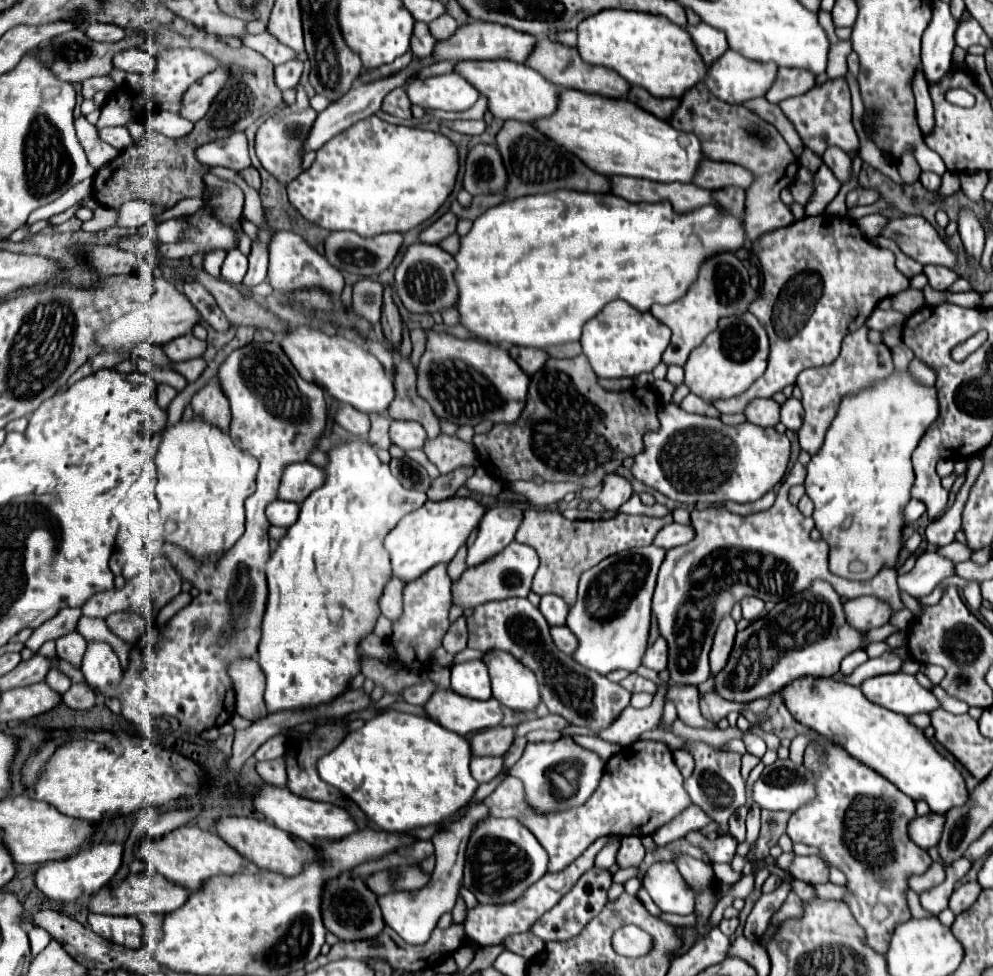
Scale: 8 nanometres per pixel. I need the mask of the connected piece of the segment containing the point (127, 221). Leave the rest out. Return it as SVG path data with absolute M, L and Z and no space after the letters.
M130 200L124 202L120 208L116 208L118 218L116 218L116 226L120 228L142 228L144 224L150 222L150 218L158 212L162 212L164 208L160 206L150 206L142 200Z

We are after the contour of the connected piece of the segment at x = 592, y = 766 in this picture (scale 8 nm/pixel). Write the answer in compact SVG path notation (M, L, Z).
M562 736L562 738L554 740L554 742L530 742L526 746L522 758L510 768L510 774L512 776L522 778L524 788L526 788L526 800L538 812L564 812L568 808L574 808L574 806L584 804L590 798L590 794L594 792L594 788L598 786L598 782L602 778L602 772L604 772L604 760L596 752L578 746L568 736Z

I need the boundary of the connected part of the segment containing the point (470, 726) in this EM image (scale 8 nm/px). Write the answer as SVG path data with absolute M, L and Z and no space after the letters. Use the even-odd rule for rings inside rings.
M436 690L424 704L424 712L442 728L468 736L470 732L480 732L494 728L502 722L500 704L490 698L486 702L462 698L454 690Z

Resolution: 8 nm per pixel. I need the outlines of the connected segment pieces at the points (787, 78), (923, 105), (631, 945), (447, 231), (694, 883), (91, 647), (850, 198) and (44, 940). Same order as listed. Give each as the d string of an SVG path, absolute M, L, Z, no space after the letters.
M780 68L776 82L766 92L768 102L782 102L790 96L800 96L816 84L816 76L800 68Z
M918 70L914 76L914 96L916 96L916 112L918 112L918 126L922 134L930 134L934 130L934 108L932 108L932 98L926 86L926 80L922 78L922 72Z
M634 924L618 928L612 936L612 948L622 956L630 956L630 958L646 956L652 950L652 946L654 946L652 936L642 932Z
M446 212L440 220L436 220L430 228L426 228L420 234L420 240L426 244L438 244L442 242L446 236L456 232L456 224L458 224L458 216L454 212Z
M674 854L674 864L678 866L682 878L686 880L686 884L692 890L704 890L714 880L712 866L708 862L696 860L688 854Z
M90 642L86 650L86 658L82 662L82 674L90 686L98 690L104 698L116 698L120 680L122 680L122 668L118 662L118 656L114 650L104 642Z
M854 188L848 192L846 196L846 206L848 210L852 206L868 206L868 204L874 204L878 200L878 192L876 190L870 190L870 188Z
M32 928L28 932L28 936L30 936L30 946L32 946L32 954L34 956L40 954L46 948L46 944L52 940L52 936L46 930L42 930L42 928Z

